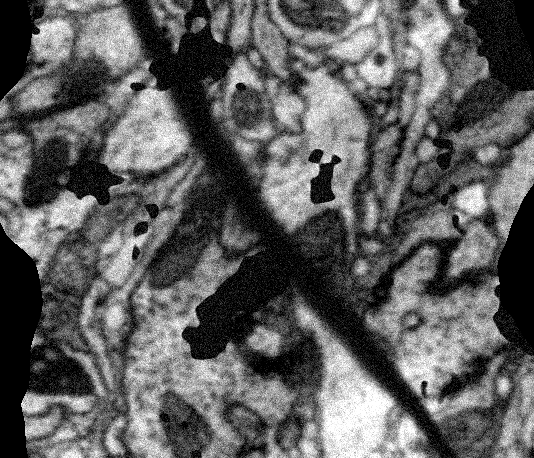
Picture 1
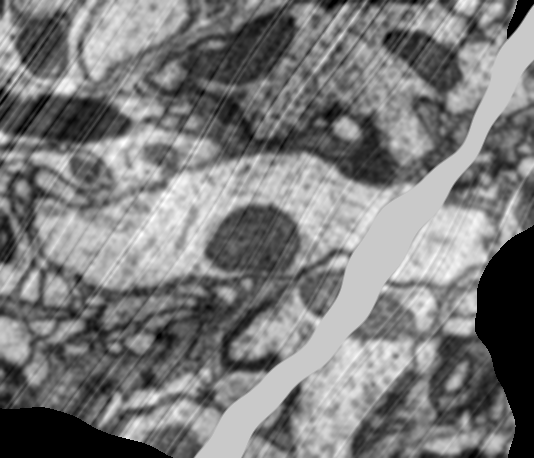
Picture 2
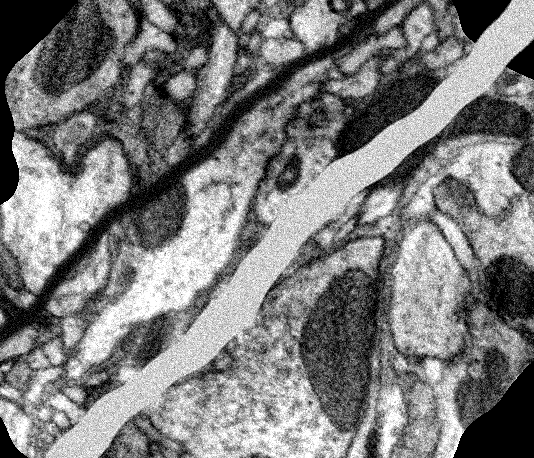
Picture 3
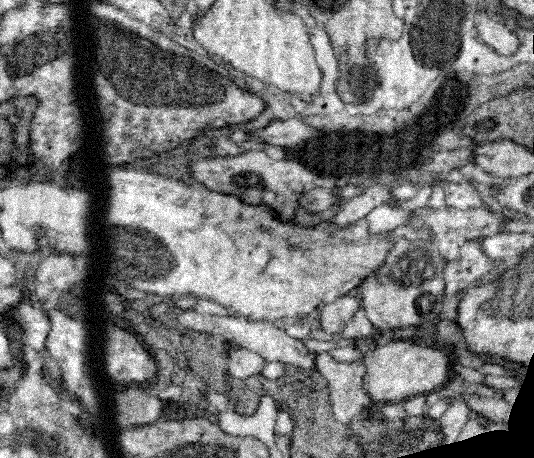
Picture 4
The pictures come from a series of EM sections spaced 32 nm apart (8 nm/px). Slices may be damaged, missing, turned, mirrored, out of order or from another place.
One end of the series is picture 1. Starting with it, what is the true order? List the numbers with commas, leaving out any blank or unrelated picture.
1, 2, 4, 3

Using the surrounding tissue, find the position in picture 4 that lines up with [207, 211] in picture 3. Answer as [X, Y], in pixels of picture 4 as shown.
[164, 217]

